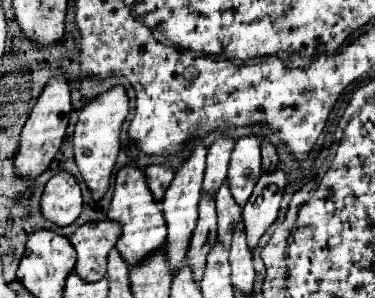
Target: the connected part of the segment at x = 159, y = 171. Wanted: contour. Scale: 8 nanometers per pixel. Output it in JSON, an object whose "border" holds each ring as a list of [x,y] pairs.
{"border":[[[162,165],[146,167],[146,181],[148,181],[148,187],[156,201],[162,201],[164,189],[168,189],[168,185],[172,183],[172,177],[174,177],[174,171],[170,171]]]}

